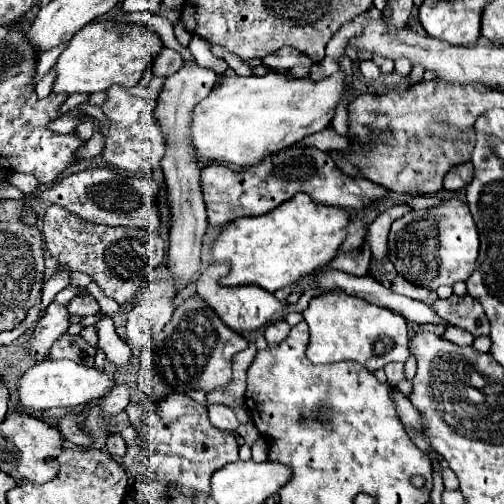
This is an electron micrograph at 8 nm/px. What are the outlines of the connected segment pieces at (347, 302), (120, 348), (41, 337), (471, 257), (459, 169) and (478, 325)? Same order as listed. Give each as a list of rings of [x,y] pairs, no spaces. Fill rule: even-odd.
[[[332,291],[318,295],[310,301],[304,311],[304,321],[310,327],[310,343],[306,357],[316,363],[338,363],[356,361],[368,371],[382,369],[392,361],[408,359],[408,327],[402,315],[396,315],[384,307],[376,307],[364,299],[350,297],[342,291]]]
[[[110,317],[100,319],[100,321],[96,323],[96,327],[98,327],[98,347],[104,349],[106,359],[112,361],[118,369],[124,369],[124,365],[130,361],[132,351],[130,351],[130,347],[116,335],[112,319],[110,319]]]
[[[50,301],[50,305],[44,311],[44,317],[36,325],[36,331],[34,331],[32,339],[28,341],[30,355],[34,355],[36,359],[46,357],[48,351],[50,351],[50,347],[52,347],[52,343],[60,335],[64,335],[68,331],[70,319],[72,319],[72,315],[68,313],[66,305]]]
[[[448,199],[440,207],[406,213],[392,223],[388,235],[388,257],[396,271],[410,283],[430,291],[436,291],[440,285],[466,281],[474,271],[478,247],[478,231],[468,205],[458,199]]]
[[[460,163],[456,167],[452,167],[446,177],[444,177],[444,189],[446,191],[458,191],[462,187],[466,187],[472,181],[472,163]]]
[[[452,295],[448,299],[436,299],[432,303],[432,309],[440,315],[440,319],[454,327],[470,331],[474,337],[488,335],[490,331],[490,323],[488,317],[484,315],[484,309],[470,295],[464,297]]]

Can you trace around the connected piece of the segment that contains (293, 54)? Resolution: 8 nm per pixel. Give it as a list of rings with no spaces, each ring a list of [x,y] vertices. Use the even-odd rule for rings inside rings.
[[[284,46],[282,49],[276,51],[276,53],[266,55],[266,57],[262,59],[262,65],[266,65],[268,69],[290,69],[290,67],[294,67],[294,65],[312,67],[314,61],[298,50],[290,46]]]

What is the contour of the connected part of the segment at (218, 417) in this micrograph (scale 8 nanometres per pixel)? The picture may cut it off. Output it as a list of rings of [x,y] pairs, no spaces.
[[[210,405],[208,407],[208,415],[210,415],[210,421],[212,425],[220,427],[220,429],[226,429],[226,431],[236,431],[236,427],[240,425],[234,411],[226,405]]]

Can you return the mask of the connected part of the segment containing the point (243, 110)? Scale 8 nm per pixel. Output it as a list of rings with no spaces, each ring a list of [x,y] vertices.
[[[342,71],[320,81],[278,73],[266,73],[264,77],[220,77],[212,93],[194,111],[194,149],[200,161],[224,159],[240,167],[258,165],[264,157],[326,129],[334,119],[336,105],[346,95],[346,87],[348,81]]]

